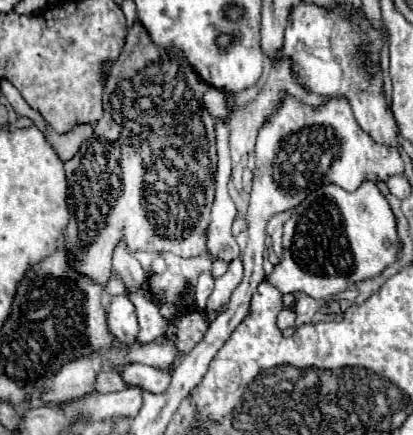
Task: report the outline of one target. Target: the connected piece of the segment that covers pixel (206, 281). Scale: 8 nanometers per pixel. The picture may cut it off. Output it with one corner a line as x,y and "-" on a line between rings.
202,274
200,280
198,280
198,286
196,286
196,294
194,294
196,306
198,306
200,312
204,312
206,300
208,300
208,296
212,294
212,288
214,288
214,278
212,278
210,274

